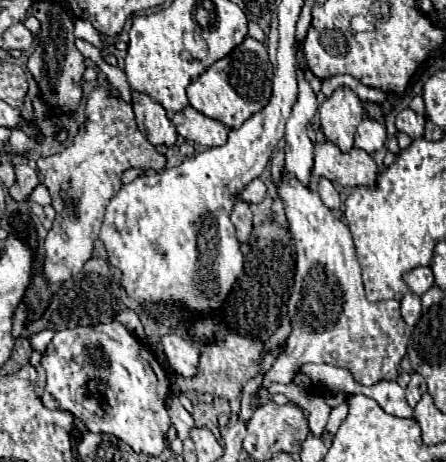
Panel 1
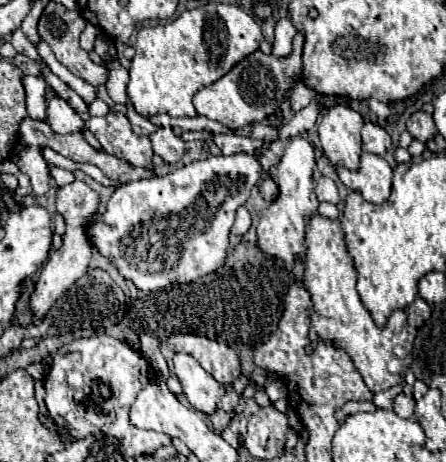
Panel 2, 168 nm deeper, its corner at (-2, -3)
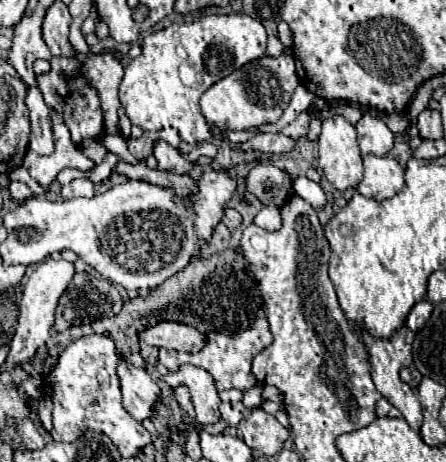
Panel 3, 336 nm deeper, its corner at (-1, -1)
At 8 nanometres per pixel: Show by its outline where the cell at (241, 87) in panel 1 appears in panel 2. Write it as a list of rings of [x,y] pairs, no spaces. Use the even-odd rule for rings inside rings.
[[[296,34],[292,52],[288,56],[266,56],[256,50],[238,62],[226,76],[216,80],[214,84],[202,88],[194,96],[194,106],[200,116],[216,120],[228,128],[240,128],[252,122],[260,122],[264,116],[270,116],[284,100],[286,92],[296,86],[302,72],[302,44],[304,38]]]

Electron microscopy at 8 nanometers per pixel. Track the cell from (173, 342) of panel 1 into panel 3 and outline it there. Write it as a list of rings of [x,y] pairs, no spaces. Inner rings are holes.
[[[185,364],[177,372],[169,372],[167,376],[163,376],[163,380],[173,388],[185,386],[189,390],[199,424],[213,424],[219,420],[221,400],[213,376],[207,370],[193,364]]]

